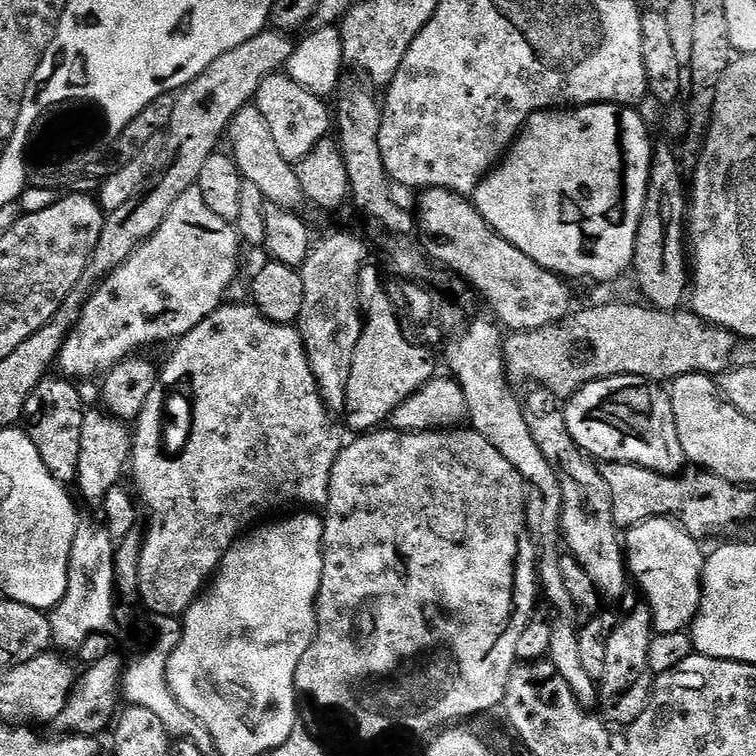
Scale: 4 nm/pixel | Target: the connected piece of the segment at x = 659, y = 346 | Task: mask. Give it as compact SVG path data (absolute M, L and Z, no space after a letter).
M604 304L601 308L584 308L571 318L565 318L559 324L551 324L542 330L511 333L503 341L504 363L508 367L509 380L545 384L554 395L567 398L590 382L609 380L612 376L639 378L649 382L671 382L686 374L701 372L704 376L716 378L720 373L729 371L731 364L728 363L736 356L738 340L728 329L713 326L699 315L691 316L685 310L643 307L639 308L636 304Z

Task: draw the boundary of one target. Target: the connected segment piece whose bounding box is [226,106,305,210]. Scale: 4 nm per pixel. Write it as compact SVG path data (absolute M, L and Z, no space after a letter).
M255 106L243 108L236 113L236 117L228 126L226 136L229 141L232 139L230 155L236 161L238 170L244 175L247 183L258 186L258 190L262 190L268 204L296 210L301 207L299 204L305 203L295 167L286 158L282 158L282 154L278 154L278 146L270 134L270 126L266 126L266 118L262 118L262 114Z

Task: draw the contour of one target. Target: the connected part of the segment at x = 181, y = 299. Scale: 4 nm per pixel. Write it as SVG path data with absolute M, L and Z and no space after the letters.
M200 188L186 190L155 234L91 289L78 322L60 350L61 373L81 382L107 373L143 344L179 341L225 303L224 295L240 268L240 248L242 241L235 223L218 218L206 206Z

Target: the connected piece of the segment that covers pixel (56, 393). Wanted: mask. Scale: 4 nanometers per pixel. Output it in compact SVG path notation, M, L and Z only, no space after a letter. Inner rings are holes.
M45 378L38 382L30 394L24 407L22 428L28 433L30 442L34 442L38 454L42 454L46 470L50 470L50 474L54 474L54 478L58 478L61 484L72 486L78 480L78 450L82 446L82 422L86 405L76 389L79 387L71 379L52 379Z

